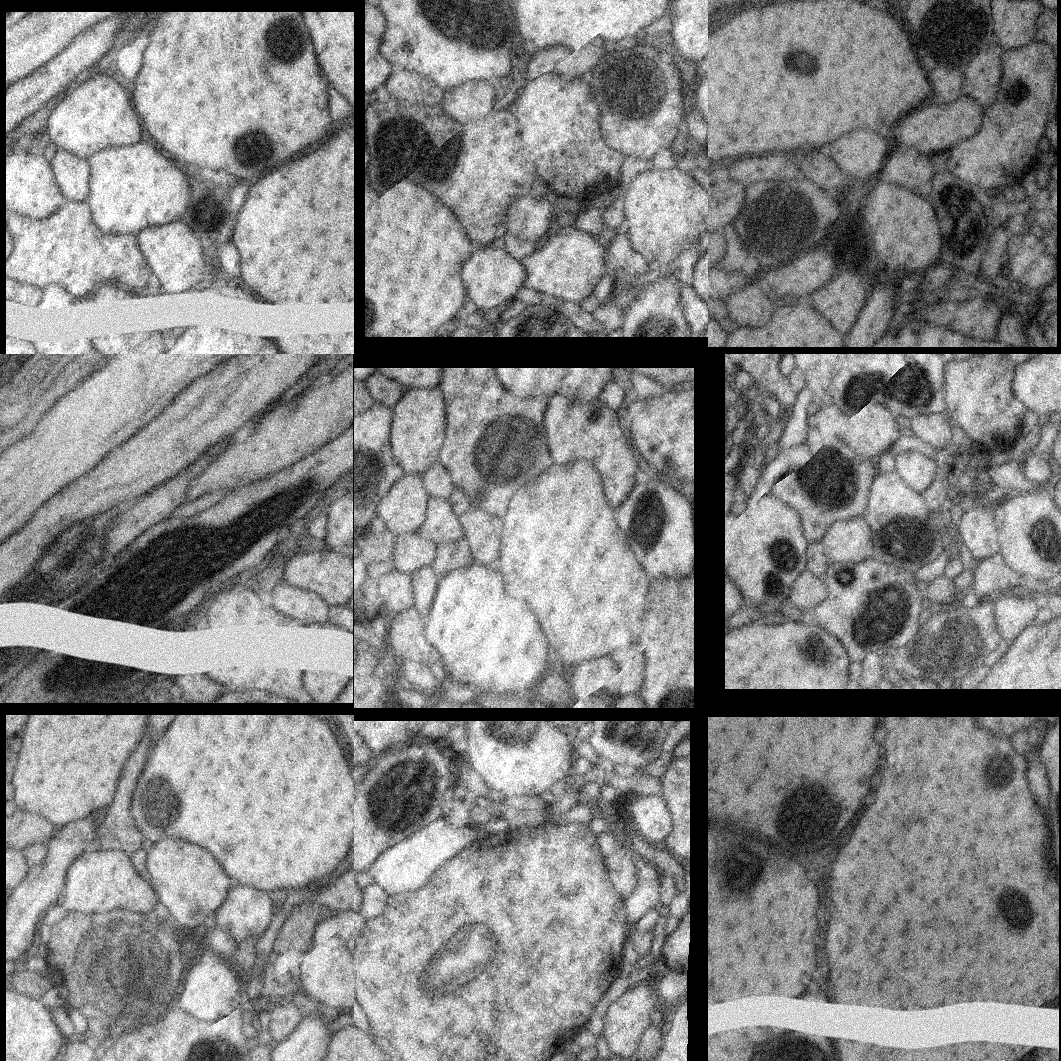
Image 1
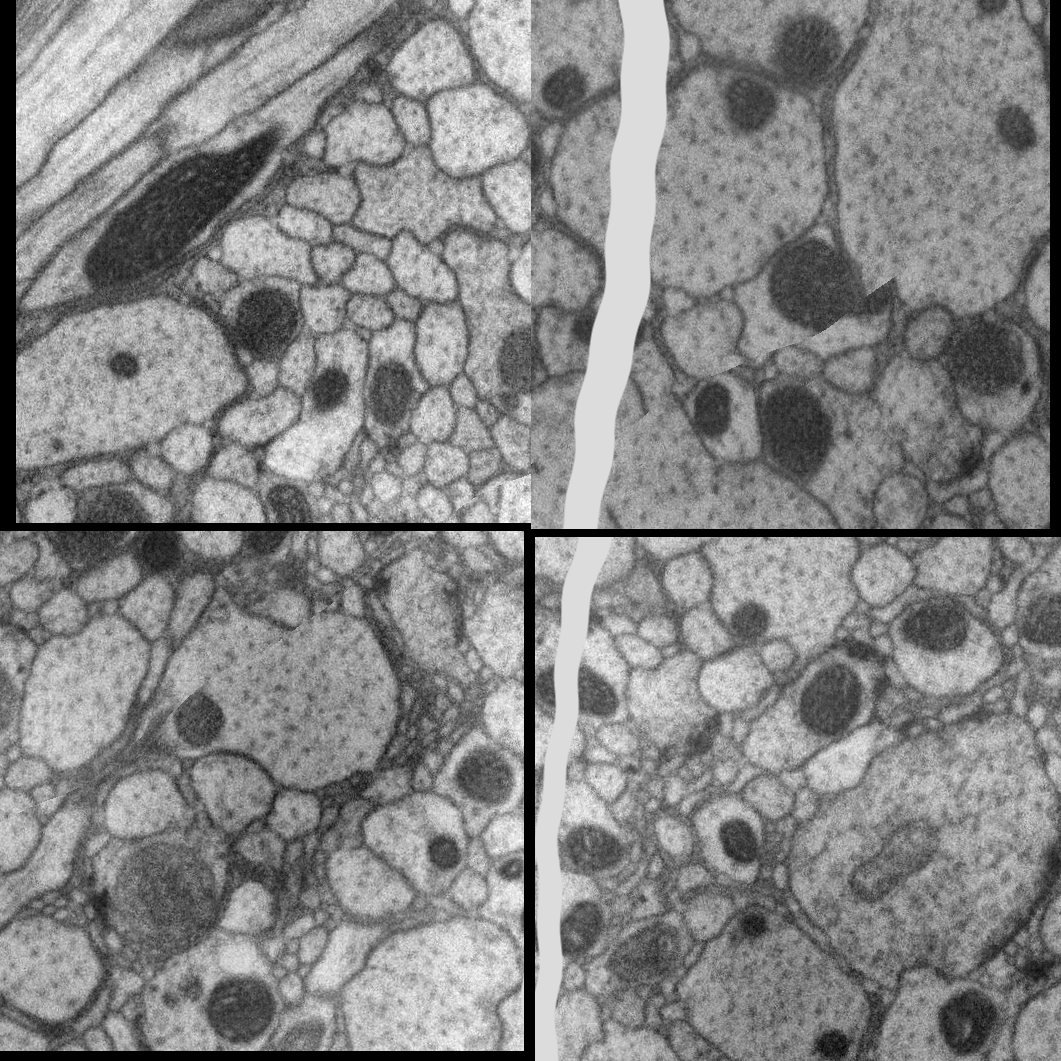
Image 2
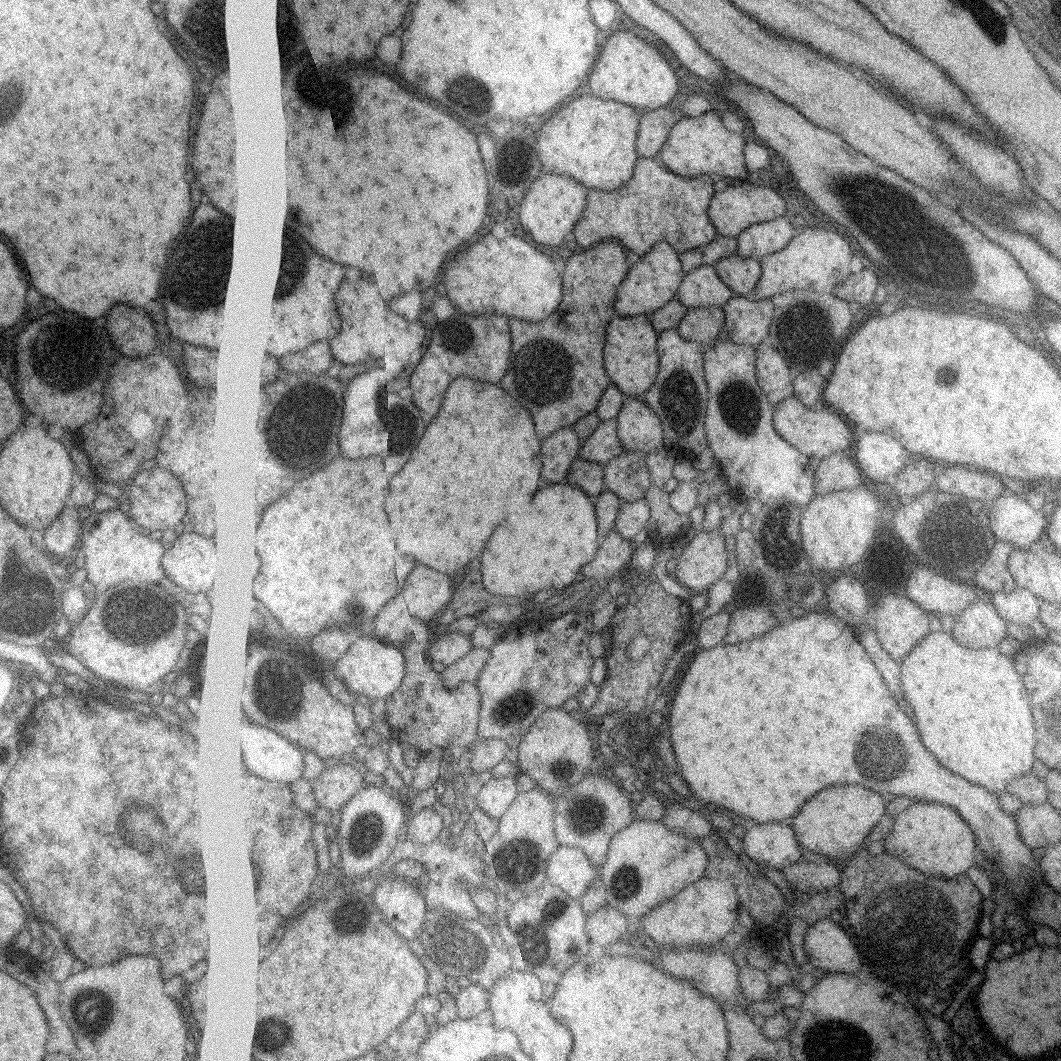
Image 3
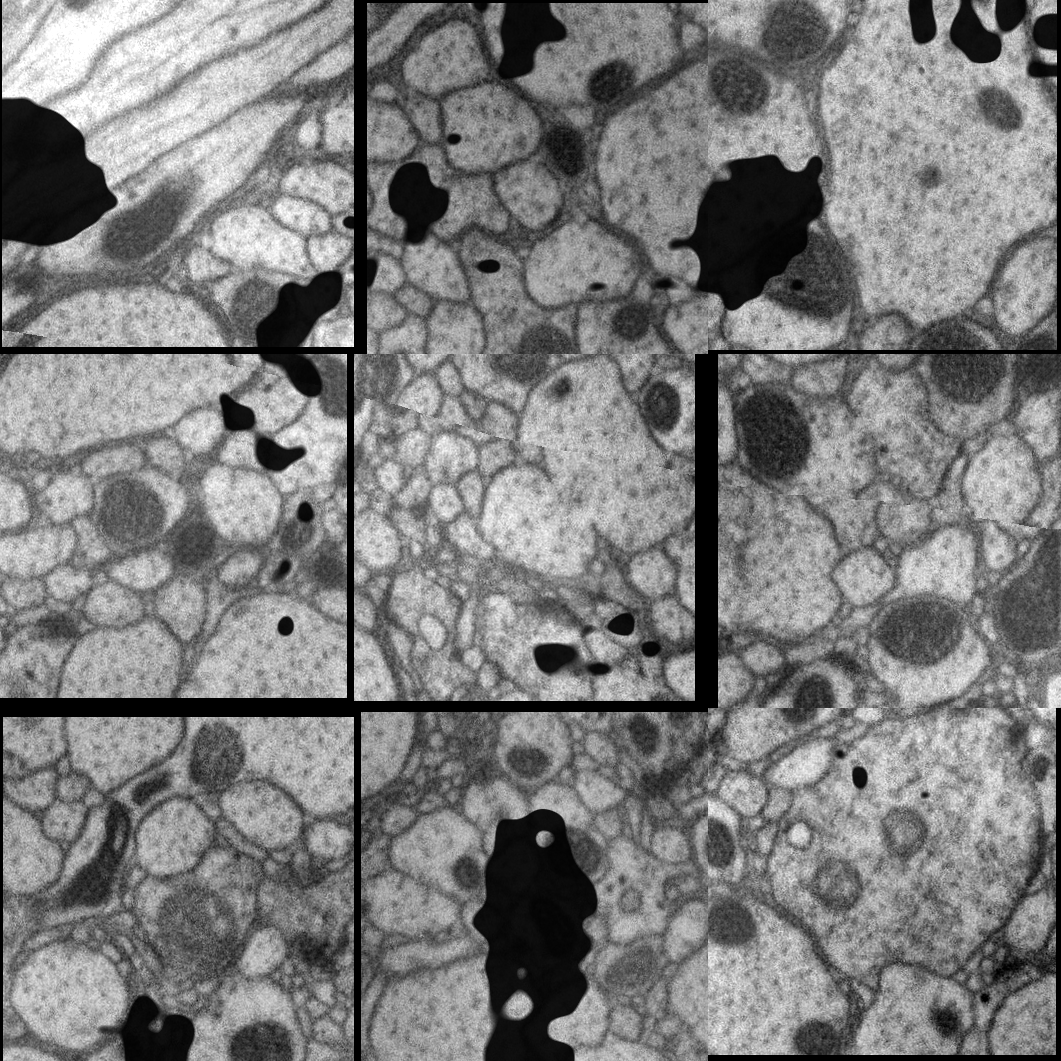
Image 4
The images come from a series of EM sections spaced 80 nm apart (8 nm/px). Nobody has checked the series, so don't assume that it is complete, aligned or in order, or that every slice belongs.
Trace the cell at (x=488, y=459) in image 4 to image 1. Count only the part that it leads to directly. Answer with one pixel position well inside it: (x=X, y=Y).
(x=450, y=556)

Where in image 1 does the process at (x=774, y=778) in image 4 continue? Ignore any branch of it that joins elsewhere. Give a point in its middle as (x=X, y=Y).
(x=404, y=868)

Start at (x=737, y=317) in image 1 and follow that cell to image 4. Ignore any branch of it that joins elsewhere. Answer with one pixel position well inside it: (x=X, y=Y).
(x=108, y=605)

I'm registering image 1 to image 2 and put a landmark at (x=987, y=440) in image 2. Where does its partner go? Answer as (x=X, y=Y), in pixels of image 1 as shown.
(x=620, y=163)

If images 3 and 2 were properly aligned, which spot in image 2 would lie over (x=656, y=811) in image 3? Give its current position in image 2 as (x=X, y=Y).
(x=411, y=777)

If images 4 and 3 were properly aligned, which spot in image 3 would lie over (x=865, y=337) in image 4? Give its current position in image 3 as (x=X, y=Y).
(x=157, y=330)

